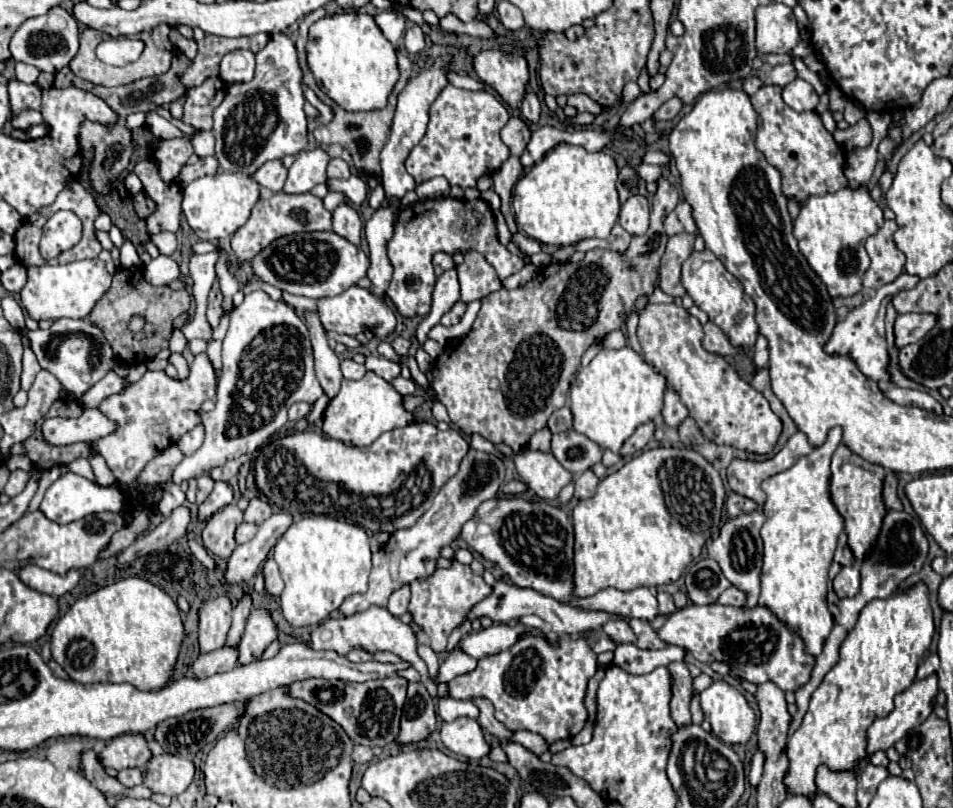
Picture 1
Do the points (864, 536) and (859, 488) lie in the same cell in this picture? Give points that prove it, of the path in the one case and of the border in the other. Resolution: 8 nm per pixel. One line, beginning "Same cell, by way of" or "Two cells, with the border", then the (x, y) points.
Same cell, by way of (856, 514)

